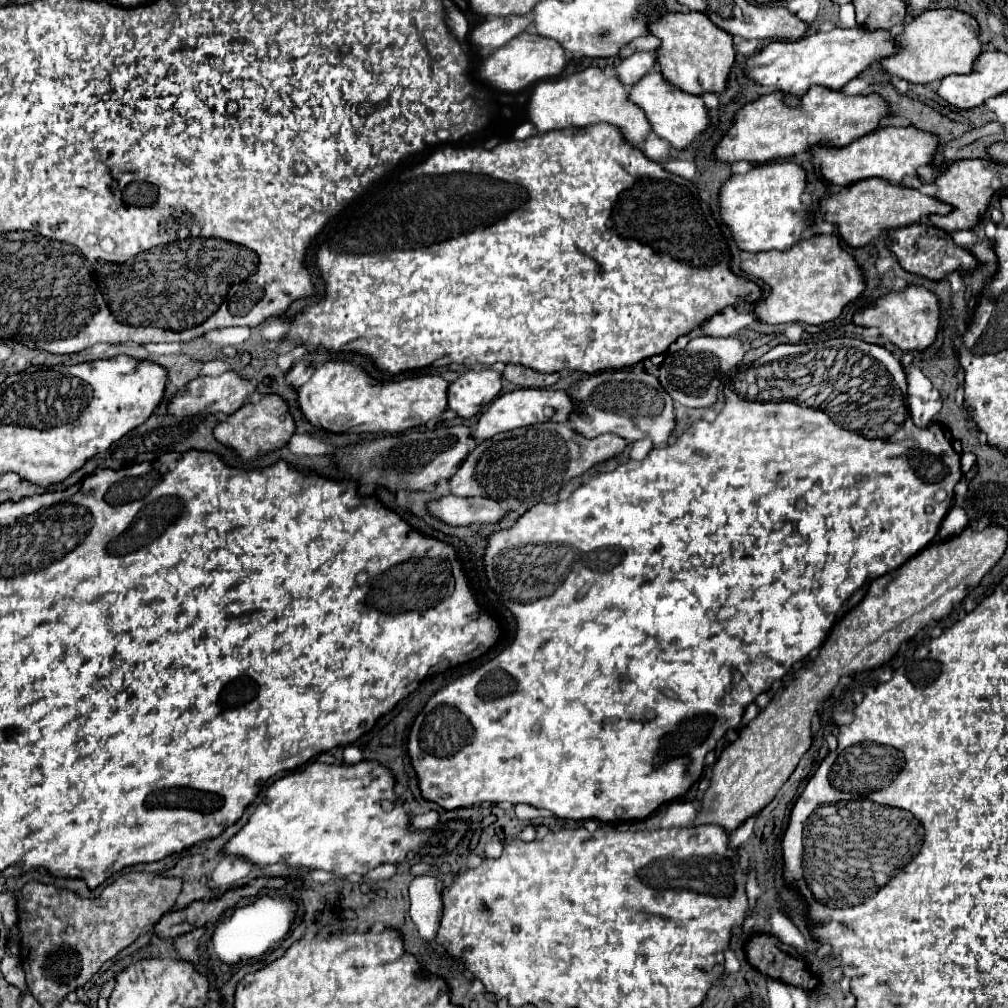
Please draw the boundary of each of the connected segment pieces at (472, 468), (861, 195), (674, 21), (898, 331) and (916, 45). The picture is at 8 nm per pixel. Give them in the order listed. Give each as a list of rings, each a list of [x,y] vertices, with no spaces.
[[[537,423],[513,431],[499,433],[481,441],[461,463],[459,471],[451,477],[451,493],[459,497],[487,497],[493,501],[519,499],[527,503],[539,503],[551,495],[557,495],[561,487],[573,477],[583,475],[587,469],[623,453],[627,441],[617,435],[601,435],[587,439],[571,425],[563,423]]]
[[[865,179],[849,185],[845,191],[825,197],[821,201],[821,211],[825,213],[825,221],[837,225],[849,247],[865,247],[891,229],[921,223],[929,215],[947,215],[953,211],[953,207],[937,197],[923,195],[917,189],[891,185],[885,179]]]
[[[695,11],[667,13],[663,19],[659,19],[649,27],[651,33],[661,39],[661,49],[657,51],[657,59],[665,79],[669,79],[673,85],[693,95],[723,93],[727,89],[733,59],[737,55],[733,35],[715,27],[707,15]]]
[[[909,285],[901,293],[883,295],[873,307],[861,309],[853,315],[853,323],[861,327],[877,327],[883,337],[887,337],[901,351],[925,351],[933,345],[939,331],[941,319],[941,303],[935,293],[925,287]]]
[[[929,9],[923,15],[915,17],[913,23],[905,27],[895,41],[903,47],[901,53],[883,59],[883,69],[893,75],[907,79],[911,83],[933,83],[953,73],[971,73],[975,59],[983,53],[983,43],[979,39],[979,23],[969,13],[957,9]]]

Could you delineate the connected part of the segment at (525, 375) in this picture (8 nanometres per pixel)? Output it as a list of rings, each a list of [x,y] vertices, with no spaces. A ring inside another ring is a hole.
[[[507,365],[503,371],[503,377],[515,383],[517,387],[551,387],[557,383],[559,373],[541,373],[521,365]]]

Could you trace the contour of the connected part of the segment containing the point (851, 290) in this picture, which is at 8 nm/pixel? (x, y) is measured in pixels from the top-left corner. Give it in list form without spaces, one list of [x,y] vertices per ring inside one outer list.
[[[813,235],[787,251],[765,251],[741,263],[741,269],[771,287],[767,299],[755,305],[755,313],[769,325],[807,323],[821,325],[841,315],[847,303],[865,291],[865,273],[851,253],[841,247],[837,235]]]

